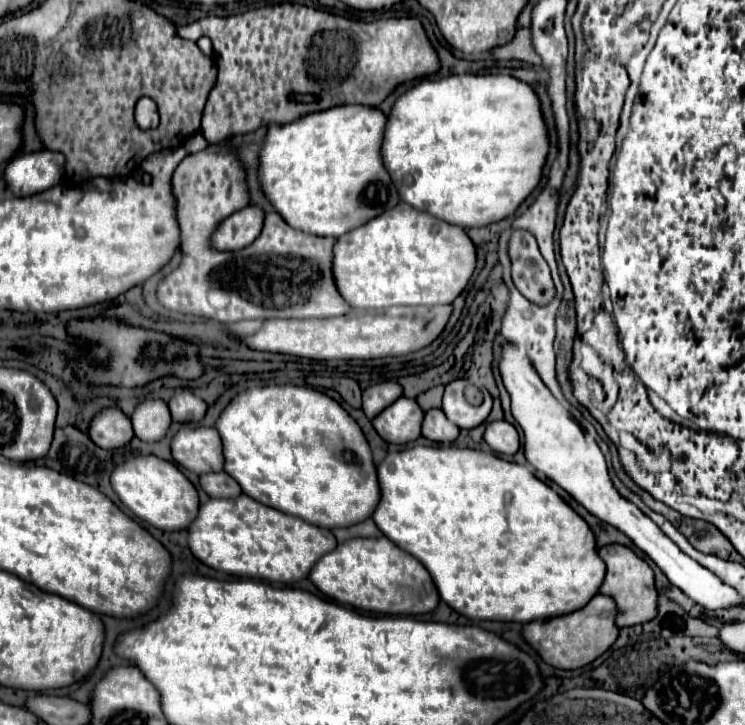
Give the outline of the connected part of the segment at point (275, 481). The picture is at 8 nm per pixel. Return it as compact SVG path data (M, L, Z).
M294 385L246 389L222 411L216 429L224 443L226 473L256 501L326 529L356 525L372 517L380 501L380 483L370 445L360 425L328 395Z

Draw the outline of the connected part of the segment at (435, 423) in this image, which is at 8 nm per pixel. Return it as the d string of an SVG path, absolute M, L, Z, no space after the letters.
M432 409L426 413L424 417L424 425L422 425L422 435L434 443L440 445L450 445L458 439L460 429L448 421L448 417L440 411L440 409Z

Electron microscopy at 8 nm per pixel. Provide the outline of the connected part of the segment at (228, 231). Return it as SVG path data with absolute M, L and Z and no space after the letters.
M248 205L242 211L232 213L226 221L220 223L218 231L212 235L214 247L226 251L248 247L262 231L262 219L264 211L256 205Z

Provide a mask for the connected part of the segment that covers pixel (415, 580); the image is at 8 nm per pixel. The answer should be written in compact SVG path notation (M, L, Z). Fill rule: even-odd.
M388 537L350 539L324 555L312 569L310 581L328 597L354 609L386 615L422 615L436 609L440 597L426 567L394 545Z

